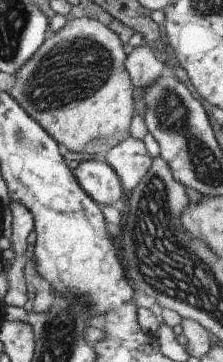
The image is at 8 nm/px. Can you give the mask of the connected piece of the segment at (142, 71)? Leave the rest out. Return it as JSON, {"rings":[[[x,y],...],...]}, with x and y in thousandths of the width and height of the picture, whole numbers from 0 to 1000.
{"rings":[[[646,119],[565,133],[556,185],[596,240],[596,279],[610,312],[646,323],[646,240],[691,229],[726,202],[731,166]]]}

